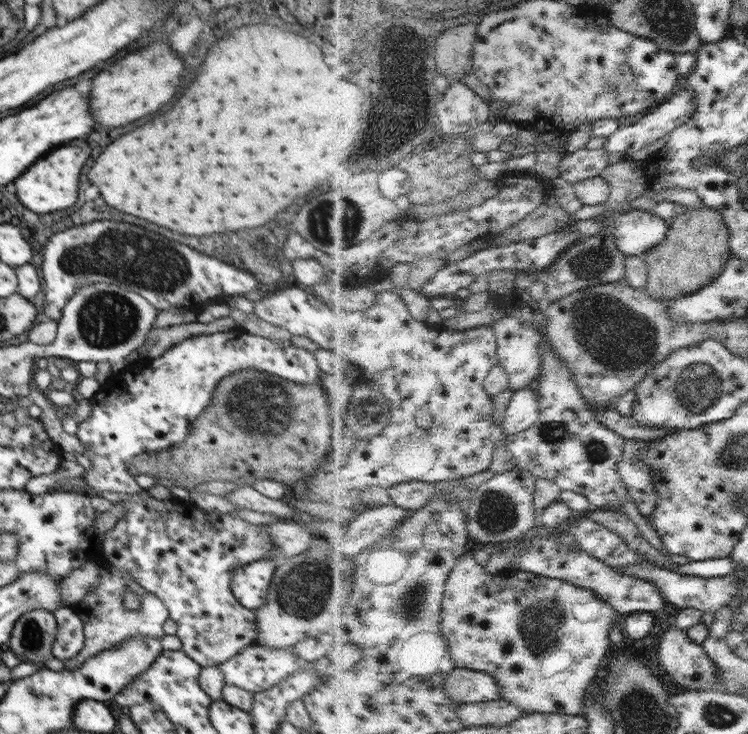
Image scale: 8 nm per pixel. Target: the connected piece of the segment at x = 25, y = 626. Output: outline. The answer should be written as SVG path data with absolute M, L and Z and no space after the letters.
M42 608L30 610L15 622L11 639L9 640L11 652L17 655L20 662L29 662L36 666L44 667L44 662L53 657L52 650L56 641L57 630L58 625L52 612Z

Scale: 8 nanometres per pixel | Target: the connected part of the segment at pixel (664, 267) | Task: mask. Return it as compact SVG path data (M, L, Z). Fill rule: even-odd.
M706 204L688 208L671 221L666 241L644 255L649 268L650 292L660 300L699 291L720 277L732 259L731 228L720 209Z

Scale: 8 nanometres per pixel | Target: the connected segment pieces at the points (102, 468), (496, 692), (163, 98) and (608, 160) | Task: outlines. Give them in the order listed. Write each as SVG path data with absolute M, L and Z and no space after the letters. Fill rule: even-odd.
M237 327L227 332L186 337L178 346L166 350L166 362L150 362L146 372L132 372L132 378L130 382L126 380L126 384L136 388L112 388L112 384L108 384L104 396L102 384L102 390L90 399L90 417L78 422L78 440L84 444L92 461L92 468L85 468L82 476L92 488L86 494L93 497L102 492L139 492L126 462L140 453L168 449L184 441L190 423L210 404L216 384L228 373L252 368L300 385L320 382L322 375L312 348L298 348L290 341L273 342Z
M456 667L446 679L448 696L459 704L502 699L502 683L489 672Z
M168 40L154 42L148 48L142 48L118 60L92 80L88 96L90 96L90 116L94 118L94 128L96 130L118 128L134 120L140 120L142 116L158 112L176 94L178 86L182 84L182 74L184 74L184 62L176 54L172 54Z
M605 147L594 150L580 149L560 160L561 177L573 185L601 175L613 164L612 156Z

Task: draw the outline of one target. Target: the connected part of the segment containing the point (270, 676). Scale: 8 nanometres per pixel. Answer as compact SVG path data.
M253 644L244 648L232 659L220 663L219 667L224 673L224 682L234 684L251 693L257 693L282 682L294 672L299 671L306 663L286 649L272 649L264 645Z

